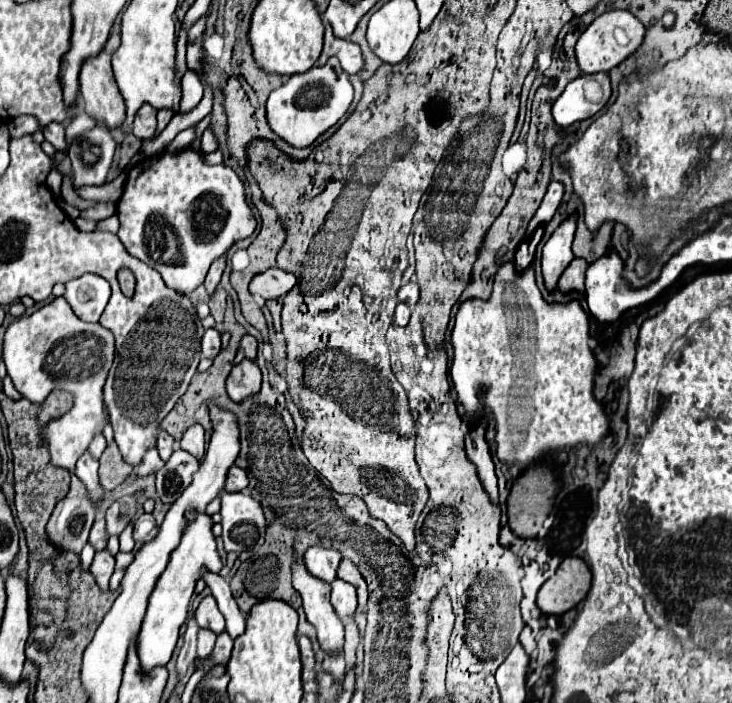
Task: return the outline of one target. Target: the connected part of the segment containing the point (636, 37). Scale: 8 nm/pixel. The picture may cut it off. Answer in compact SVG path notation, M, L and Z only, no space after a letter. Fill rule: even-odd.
M606 11L600 17L596 17L588 25L588 29L580 35L580 39L576 43L576 59L578 59L578 65L580 65L580 69L584 73L600 73L600 71L606 73L612 67L616 67L618 63L622 63L626 57L630 57L642 45L644 35L646 35L646 25L636 15L632 15L630 11ZM616 27L626 29L626 33L630 37L630 43L628 45L618 45L618 41L614 39L614 29Z

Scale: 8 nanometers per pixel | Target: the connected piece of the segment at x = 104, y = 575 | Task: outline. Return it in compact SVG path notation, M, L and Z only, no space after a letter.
M106 549L96 551L96 557L94 557L94 563L92 563L90 571L96 577L98 587L108 591L108 581L110 581L110 575L114 573L114 557Z

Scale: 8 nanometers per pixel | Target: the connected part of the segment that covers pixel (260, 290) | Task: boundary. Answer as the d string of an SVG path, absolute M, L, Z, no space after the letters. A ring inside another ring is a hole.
M272 267L264 273L258 273L250 281L250 293L258 295L262 299L278 299L278 297L286 295L294 285L296 285L296 277L292 273Z

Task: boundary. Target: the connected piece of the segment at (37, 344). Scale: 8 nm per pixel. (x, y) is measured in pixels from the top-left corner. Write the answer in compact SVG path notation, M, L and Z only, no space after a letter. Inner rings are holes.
M56 297L54 301L36 309L32 315L20 317L8 327L8 331L4 335L4 363L6 363L10 379L14 381L14 387L20 391L20 395L36 405L42 405L44 399L54 389L60 389L60 391L70 391L70 395L74 399L74 405L68 413L42 425L42 437L50 451L50 465L74 471L78 457L86 451L86 447L90 445L94 435L104 431L108 417L104 411L102 387L104 387L104 381L112 367L112 361L114 361L114 337L112 337L110 329L104 329L100 323L88 323L88 321L82 321L80 317L76 317L76 313L72 311L72 307L68 305L68 301L64 297Z

